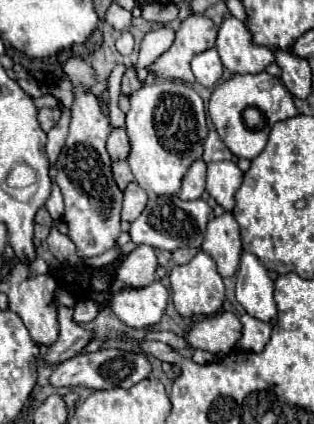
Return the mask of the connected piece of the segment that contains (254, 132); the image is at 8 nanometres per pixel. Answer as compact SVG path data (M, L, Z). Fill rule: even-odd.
M259 73L259 75L233 75L229 81L217 85L211 95L211 101L209 101L209 113L211 113L211 121L213 121L221 141L233 151L233 155L245 157L245 159L255 159L265 149L273 125L277 121L295 117L297 109L293 105L291 93L287 93L281 79L275 79L267 73ZM273 99L275 99L275 111L273 111ZM247 107L259 109L263 115L263 123L249 125L243 117L243 111Z

